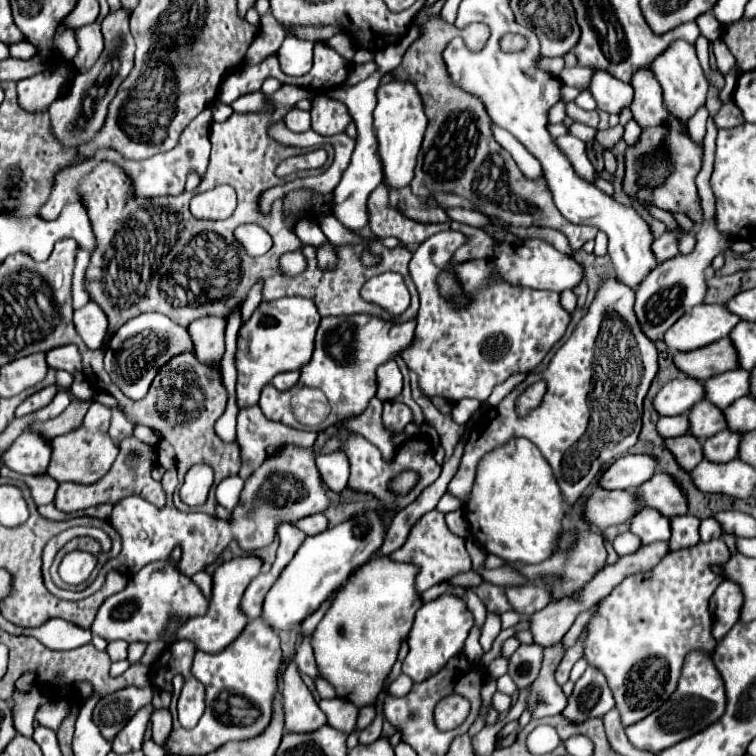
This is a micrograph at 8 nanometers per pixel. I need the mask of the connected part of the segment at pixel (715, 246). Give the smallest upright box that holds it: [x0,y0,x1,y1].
[634,220,734,342]

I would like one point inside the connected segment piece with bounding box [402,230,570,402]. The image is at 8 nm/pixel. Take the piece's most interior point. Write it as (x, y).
(505, 329)

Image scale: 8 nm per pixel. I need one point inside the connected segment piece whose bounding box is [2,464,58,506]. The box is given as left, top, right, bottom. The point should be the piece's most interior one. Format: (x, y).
(43, 486)

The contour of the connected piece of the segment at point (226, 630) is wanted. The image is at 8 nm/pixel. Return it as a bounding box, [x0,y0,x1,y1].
[178,556,262,654]

